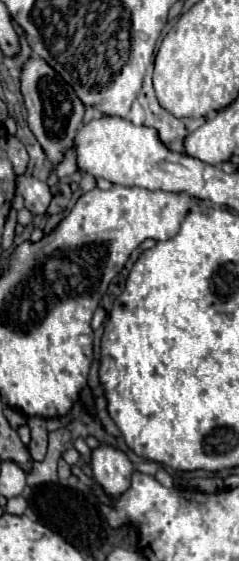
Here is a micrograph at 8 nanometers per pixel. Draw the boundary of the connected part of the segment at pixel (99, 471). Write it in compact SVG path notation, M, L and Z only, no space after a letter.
M101 444L99 448L91 450L91 466L93 478L107 494L119 496L127 490L127 486L131 486L133 464L125 452L113 446Z

